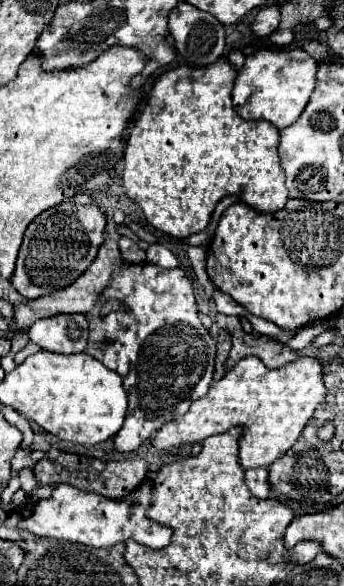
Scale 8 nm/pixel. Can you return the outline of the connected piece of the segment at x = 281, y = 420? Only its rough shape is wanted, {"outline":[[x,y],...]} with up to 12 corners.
{"outline":[[240,360],[154,448],[244,428],[246,470],[298,440],[324,396],[322,362]]}

